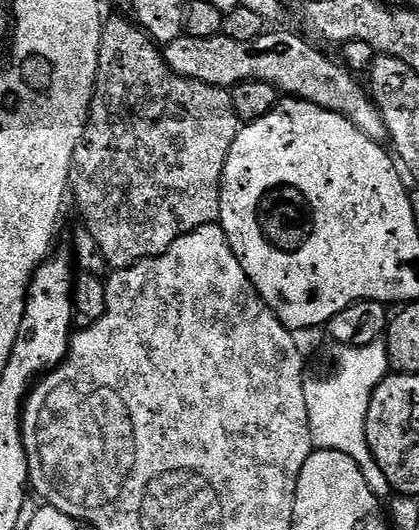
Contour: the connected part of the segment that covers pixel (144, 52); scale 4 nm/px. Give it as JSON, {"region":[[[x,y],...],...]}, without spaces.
{"region":[[[117,16],[108,18],[102,28],[100,37],[100,55],[98,56],[98,72],[96,73],[96,90],[92,93],[92,106],[88,110],[88,122],[84,125],[84,134],[70,164],[70,198],[76,201],[80,214],[84,217],[82,226],[89,230],[101,249],[102,256],[113,271],[125,270],[143,258],[157,258],[162,252],[174,244],[182,236],[194,232],[203,226],[213,225],[220,217],[220,181],[224,175],[226,156],[230,152],[230,144],[234,144],[236,133],[240,131],[241,120],[234,112],[231,93],[225,87],[211,86],[193,78],[183,78],[174,73],[164,62],[161,47],[137,25],[131,17]]]}

